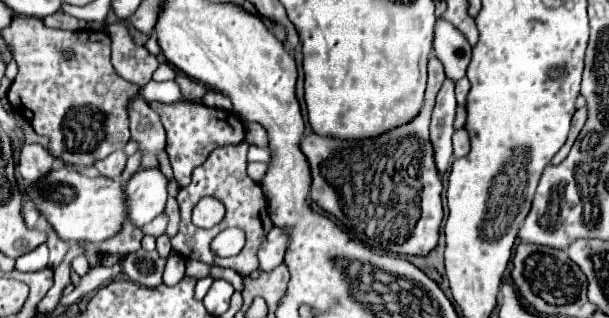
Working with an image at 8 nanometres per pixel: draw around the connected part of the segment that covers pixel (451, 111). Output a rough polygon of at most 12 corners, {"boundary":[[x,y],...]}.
{"boundary":[[444,81],[432,111],[430,141],[440,175],[452,161],[454,83]]}

